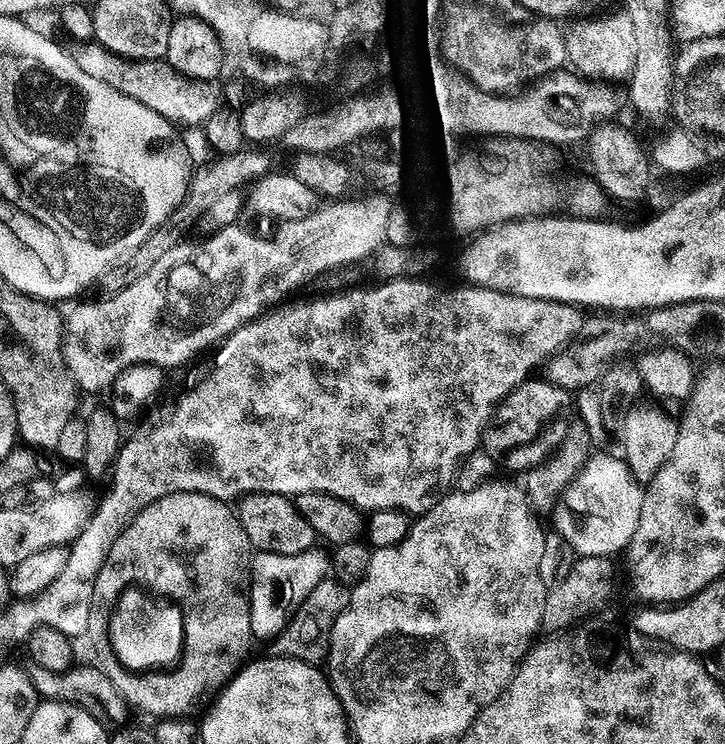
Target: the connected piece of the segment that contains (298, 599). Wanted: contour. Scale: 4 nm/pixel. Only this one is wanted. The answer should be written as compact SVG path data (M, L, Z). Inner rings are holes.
M313 546L302 554L270 554L256 552L252 557L252 587L250 595L250 622L257 641L271 642L292 621L296 611L306 602L306 594L318 586L330 572L330 556L320 546Z

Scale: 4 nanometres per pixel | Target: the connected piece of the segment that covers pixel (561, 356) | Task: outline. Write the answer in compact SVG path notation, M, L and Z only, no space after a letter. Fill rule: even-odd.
M594 314L585 319L586 337L577 339L562 348L547 361L545 379L571 392L592 385L603 375L606 367L613 363L622 353L632 351L649 333L649 325L640 318L613 316L610 314Z

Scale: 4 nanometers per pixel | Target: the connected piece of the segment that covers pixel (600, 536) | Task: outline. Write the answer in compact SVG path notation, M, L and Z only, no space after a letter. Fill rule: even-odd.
M619 455L588 457L582 470L566 486L566 490L551 509L554 531L580 556L607 556L623 553L634 530L638 530L638 514L642 514L644 488L634 478L628 463Z

